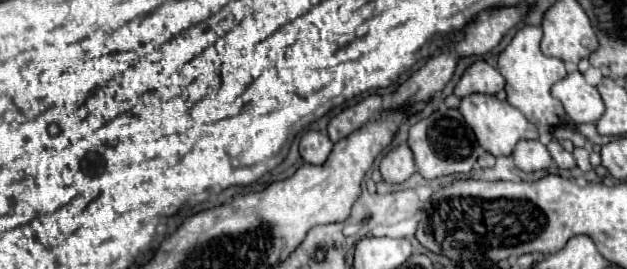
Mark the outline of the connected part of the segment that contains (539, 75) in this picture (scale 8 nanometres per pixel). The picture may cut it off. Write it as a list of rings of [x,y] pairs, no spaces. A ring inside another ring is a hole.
[[[525,25],[515,33],[511,43],[501,51],[499,55],[499,73],[505,77],[505,91],[507,91],[507,101],[517,107],[527,121],[531,121],[537,127],[559,127],[567,125],[569,117],[563,109],[563,105],[551,95],[553,83],[563,79],[567,75],[565,65],[561,59],[545,57],[539,49],[543,31],[541,27],[531,27]]]

